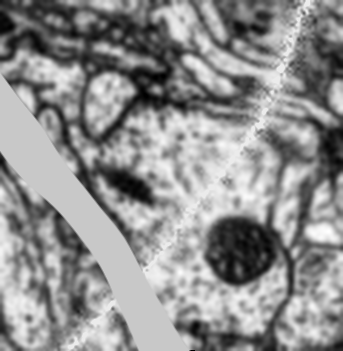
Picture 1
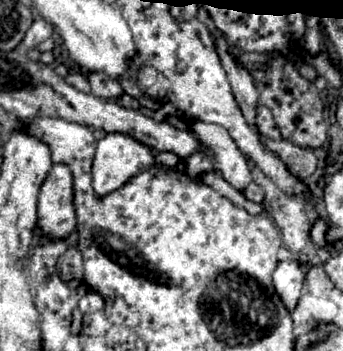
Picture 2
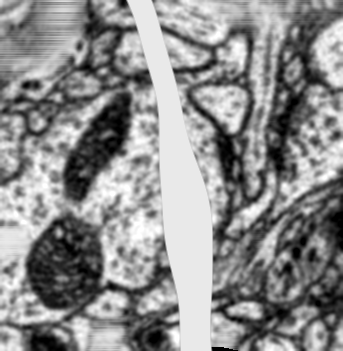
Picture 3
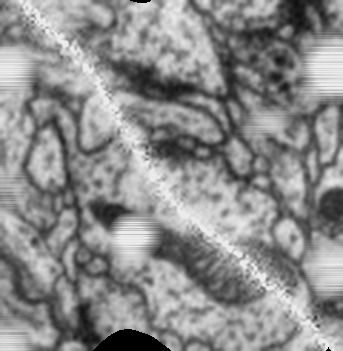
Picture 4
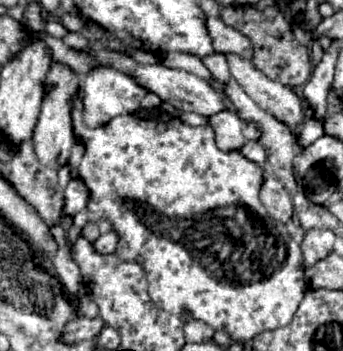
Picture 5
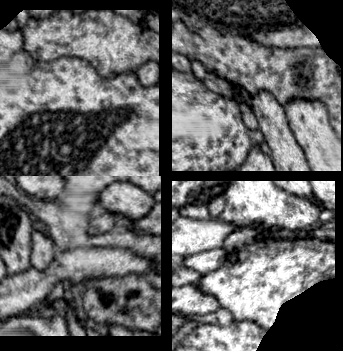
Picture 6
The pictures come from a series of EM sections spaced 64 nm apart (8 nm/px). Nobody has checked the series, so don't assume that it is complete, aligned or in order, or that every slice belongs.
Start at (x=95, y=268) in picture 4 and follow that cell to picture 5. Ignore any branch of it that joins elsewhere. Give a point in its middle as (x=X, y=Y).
(x=107, y=243)

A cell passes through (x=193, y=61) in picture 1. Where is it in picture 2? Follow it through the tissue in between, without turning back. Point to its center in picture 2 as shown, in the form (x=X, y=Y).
(x=232, y=165)

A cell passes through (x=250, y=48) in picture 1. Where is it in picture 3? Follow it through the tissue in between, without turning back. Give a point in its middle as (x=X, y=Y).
(x=294, y=226)

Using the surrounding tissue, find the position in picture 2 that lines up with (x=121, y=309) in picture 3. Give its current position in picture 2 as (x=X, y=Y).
(x=291, y=266)

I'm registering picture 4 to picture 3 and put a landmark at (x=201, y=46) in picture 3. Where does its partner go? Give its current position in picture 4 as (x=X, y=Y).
(x=35, y=140)

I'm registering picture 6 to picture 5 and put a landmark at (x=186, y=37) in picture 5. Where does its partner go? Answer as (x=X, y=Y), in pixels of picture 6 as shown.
(x=215, y=281)

